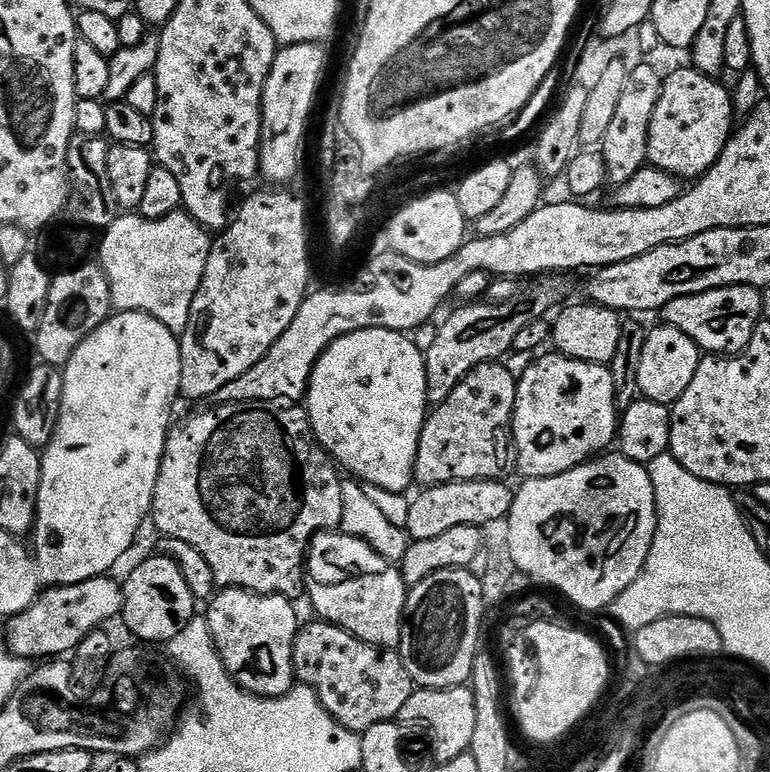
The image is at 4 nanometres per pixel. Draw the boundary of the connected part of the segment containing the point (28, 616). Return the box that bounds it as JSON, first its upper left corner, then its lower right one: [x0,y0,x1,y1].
[6,575,124,662]

